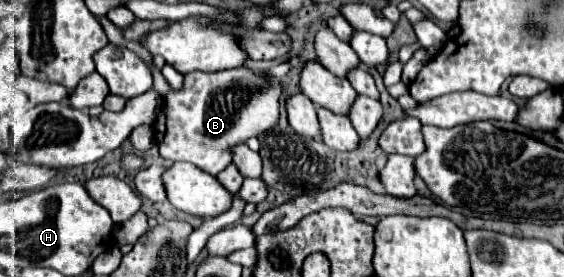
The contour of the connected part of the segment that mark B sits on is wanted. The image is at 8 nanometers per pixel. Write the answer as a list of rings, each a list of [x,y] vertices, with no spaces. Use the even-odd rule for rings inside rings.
[[[98,16],[98,22],[102,24],[112,44],[130,48],[134,54],[138,54],[154,76],[154,90],[164,98],[164,106],[154,122],[156,144],[162,158],[170,162],[190,162],[216,176],[232,162],[234,146],[244,144],[252,136],[258,138],[260,134],[266,134],[268,130],[278,126],[282,94],[282,84],[278,80],[272,80],[246,66],[218,72],[198,70],[184,74],[182,88],[174,90],[162,76],[162,72],[154,66],[152,54],[142,48],[142,44],[126,40],[122,28],[118,28],[108,16]]]

